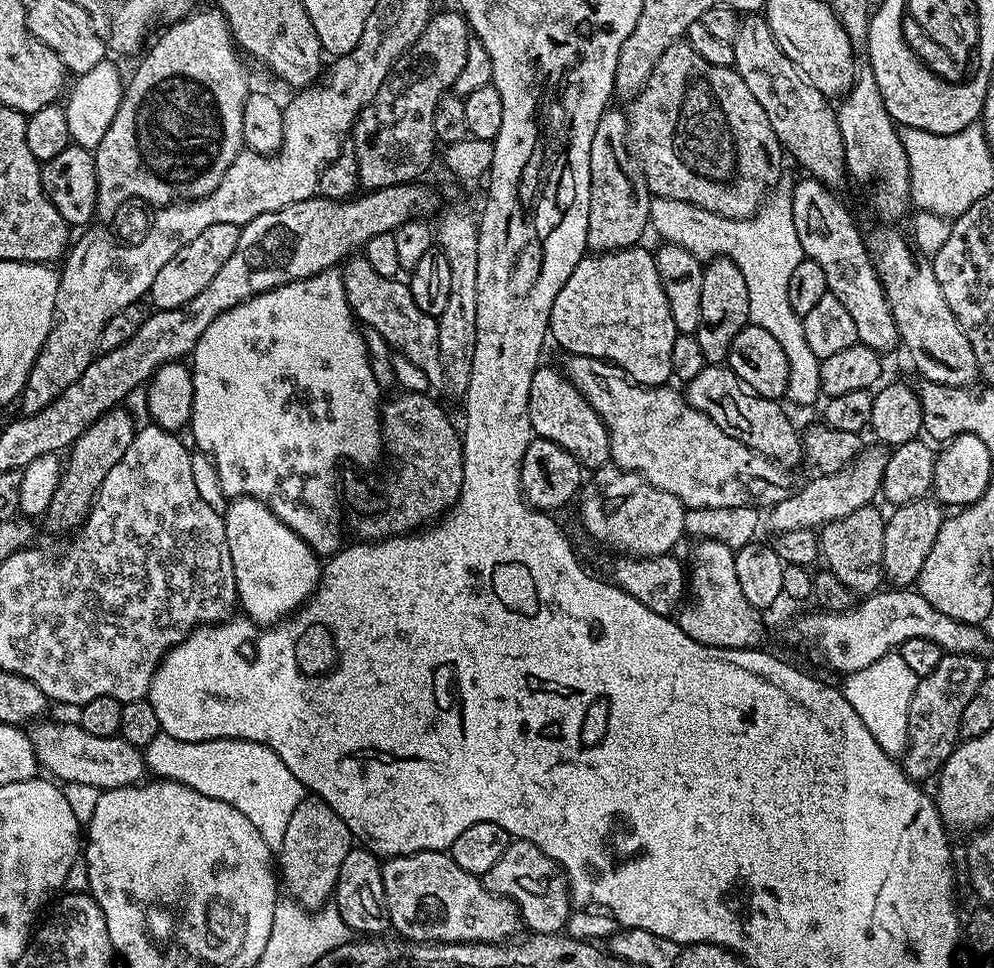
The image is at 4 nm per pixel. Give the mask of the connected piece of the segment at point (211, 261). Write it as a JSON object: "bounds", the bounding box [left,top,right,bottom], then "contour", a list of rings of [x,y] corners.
{"bounds":[150,224,240,310],"contour":[[[239,224],[209,226],[202,234],[198,234],[198,238],[194,238],[194,242],[182,246],[182,250],[178,250],[178,254],[174,254],[174,258],[170,258],[170,262],[166,262],[162,270],[158,270],[158,278],[154,278],[154,286],[150,293],[150,301],[152,300],[153,304],[151,307],[156,310],[183,308],[190,302],[190,298],[202,294],[202,290],[210,286],[214,274],[222,270],[226,258],[234,254],[234,246],[238,246],[240,229]]]}

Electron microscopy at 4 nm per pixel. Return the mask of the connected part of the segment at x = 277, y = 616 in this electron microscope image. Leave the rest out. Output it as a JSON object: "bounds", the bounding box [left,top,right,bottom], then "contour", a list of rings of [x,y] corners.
{"bounds":[222,496,321,626],"contour":[[[238,496],[229,504],[222,515],[239,607],[244,607],[243,615],[255,624],[275,626],[301,608],[319,588],[321,557],[255,496]]]}

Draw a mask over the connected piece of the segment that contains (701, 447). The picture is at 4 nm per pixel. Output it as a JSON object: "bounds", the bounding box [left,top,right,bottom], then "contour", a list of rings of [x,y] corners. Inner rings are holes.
{"bounds":[562,357,792,508],"contour":[[[567,357],[562,371],[603,418],[610,438],[611,463],[637,472],[646,482],[674,494],[690,508],[747,508],[771,506],[792,495],[789,469],[759,456],[738,438],[730,438],[706,414],[694,410],[672,386],[645,386],[624,375],[606,360]]]}

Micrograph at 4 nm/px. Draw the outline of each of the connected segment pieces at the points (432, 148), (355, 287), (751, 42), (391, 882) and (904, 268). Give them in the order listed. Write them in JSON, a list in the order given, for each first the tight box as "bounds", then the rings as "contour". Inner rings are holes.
[{"bounds":[350,11,470,189],"contour":[[[437,11],[422,30],[422,34],[392,64],[386,82],[374,94],[374,98],[360,112],[350,133],[356,160],[360,163],[360,184],[365,189],[385,188],[391,184],[407,184],[421,179],[420,176],[432,162],[432,155],[438,149],[434,134],[434,106],[455,85],[462,66],[466,66],[466,50],[470,39],[470,29],[463,12]]]},{"bounds":[343,254,444,385],"contour":[[[356,254],[343,265],[344,289],[352,315],[361,325],[378,330],[393,353],[405,356],[426,374],[429,385],[444,384],[444,363],[440,361],[437,317],[418,310],[412,292],[403,279],[383,276],[370,266],[363,255]]]},{"bounds":[731,15,846,190],"contour":[[[741,15],[731,46],[734,50],[735,70],[742,82],[750,86],[750,94],[758,98],[762,110],[766,110],[766,118],[770,118],[770,126],[774,126],[774,134],[781,148],[808,171],[805,173],[811,179],[820,180],[833,190],[839,189],[839,184],[846,180],[844,143],[838,130],[836,108],[828,105],[831,104],[829,97],[814,90],[798,66],[794,66],[794,62],[782,54],[763,15]]]},{"bounds":[381,851,522,945],"contour":[[[447,851],[443,852],[415,852],[405,856],[389,856],[381,863],[382,870],[382,890],[386,894],[386,906],[388,907],[388,923],[393,929],[397,928],[408,940],[416,940],[417,945],[422,944],[461,944],[462,942],[490,942],[499,944],[502,940],[511,940],[521,931],[522,921],[520,919],[520,910],[516,907],[513,900],[506,896],[495,896],[489,888],[485,888],[481,877],[474,874],[466,874],[458,862],[454,862]]]},{"bounds":[868,226,978,388],"contour":[[[888,226],[881,236],[876,236],[868,244],[868,254],[876,268],[876,277],[884,287],[890,310],[894,314],[894,322],[898,326],[900,344],[912,355],[912,364],[924,375],[923,379],[929,384],[967,388],[975,385],[978,380],[978,369],[974,350],[970,346],[970,338],[962,334],[962,326],[958,326],[958,318],[954,318],[954,310],[946,303],[942,294],[942,286],[938,286],[938,278],[934,278],[934,266],[931,259],[919,252],[907,235],[904,236],[896,226]]]}]

